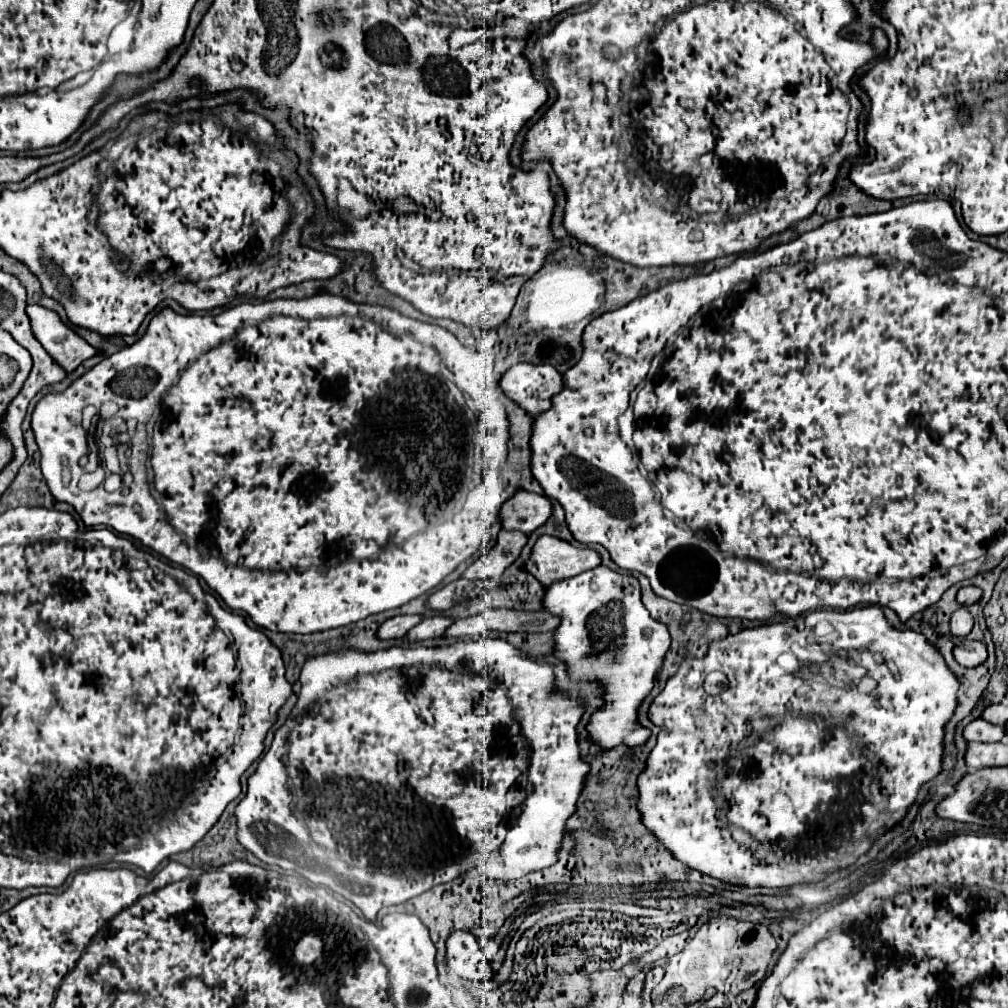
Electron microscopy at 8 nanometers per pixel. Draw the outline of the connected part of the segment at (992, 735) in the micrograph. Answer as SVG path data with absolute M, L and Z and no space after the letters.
M973 720L963 736L969 740L969 742L1001 742L1005 738L1005 728L1003 726L995 726L995 724L989 724L985 720Z

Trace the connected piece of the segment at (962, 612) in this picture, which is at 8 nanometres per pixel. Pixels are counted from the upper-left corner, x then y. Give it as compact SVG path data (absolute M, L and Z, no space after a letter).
M959 608L953 616L951 616L951 632L955 636L967 636L973 628L973 616L967 608Z

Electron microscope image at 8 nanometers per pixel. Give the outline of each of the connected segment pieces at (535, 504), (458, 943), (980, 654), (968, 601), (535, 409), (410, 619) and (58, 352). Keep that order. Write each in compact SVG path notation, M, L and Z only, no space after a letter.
M517 492L501 508L501 522L505 530L519 530L525 534L541 528L553 514L551 502L535 492Z
M457 932L447 942L447 966L459 978L469 982L491 982L493 970L485 958L485 952L471 932Z
M965 640L963 644L959 644L955 650L955 660L961 664L961 666L967 666L967 668L975 668L979 666L981 662L987 660L987 646L983 642L975 642L975 640Z
M965 586L957 594L957 602L963 604L963 606L971 606L971 604L975 604L981 598L981 594L983 594L981 588L977 588L977 586Z
M517 364L501 378L501 388L505 396L521 406L531 418L537 418L537 414L543 414L553 406L553 396L565 390L565 382L549 364Z
M395 616L383 622L379 634L381 638L403 638L413 626L417 626L425 616Z
M33 304L27 306L27 314L35 338L67 372L73 372L83 360L95 354L95 350L85 344L85 340L75 330L63 324L57 312Z

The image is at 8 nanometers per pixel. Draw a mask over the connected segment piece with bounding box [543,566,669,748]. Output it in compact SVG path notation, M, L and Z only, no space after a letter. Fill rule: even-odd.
M597 566L565 582L549 586L545 590L543 604L551 614L563 618L561 626L555 630L555 654L567 662L571 678L601 680L607 688L605 706L591 716L587 726L591 740L603 748L643 744L649 738L649 730L635 722L637 708L653 688L653 678L665 652L669 650L669 632L665 626L659 626L659 622L649 618L649 612L641 604L639 580L631 574L619 574L607 566ZM611 626L617 626L615 630L621 632L621 638L615 638ZM593 638L607 644L597 646Z

